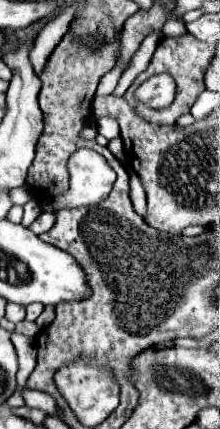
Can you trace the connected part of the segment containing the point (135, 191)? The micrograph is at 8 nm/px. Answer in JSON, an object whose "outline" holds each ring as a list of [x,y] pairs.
{"outline":[[[130,170],[130,198],[132,198],[134,210],[144,218],[144,214],[146,214],[146,196],[144,196],[144,188],[142,188],[138,176],[134,174],[134,170]]]}

